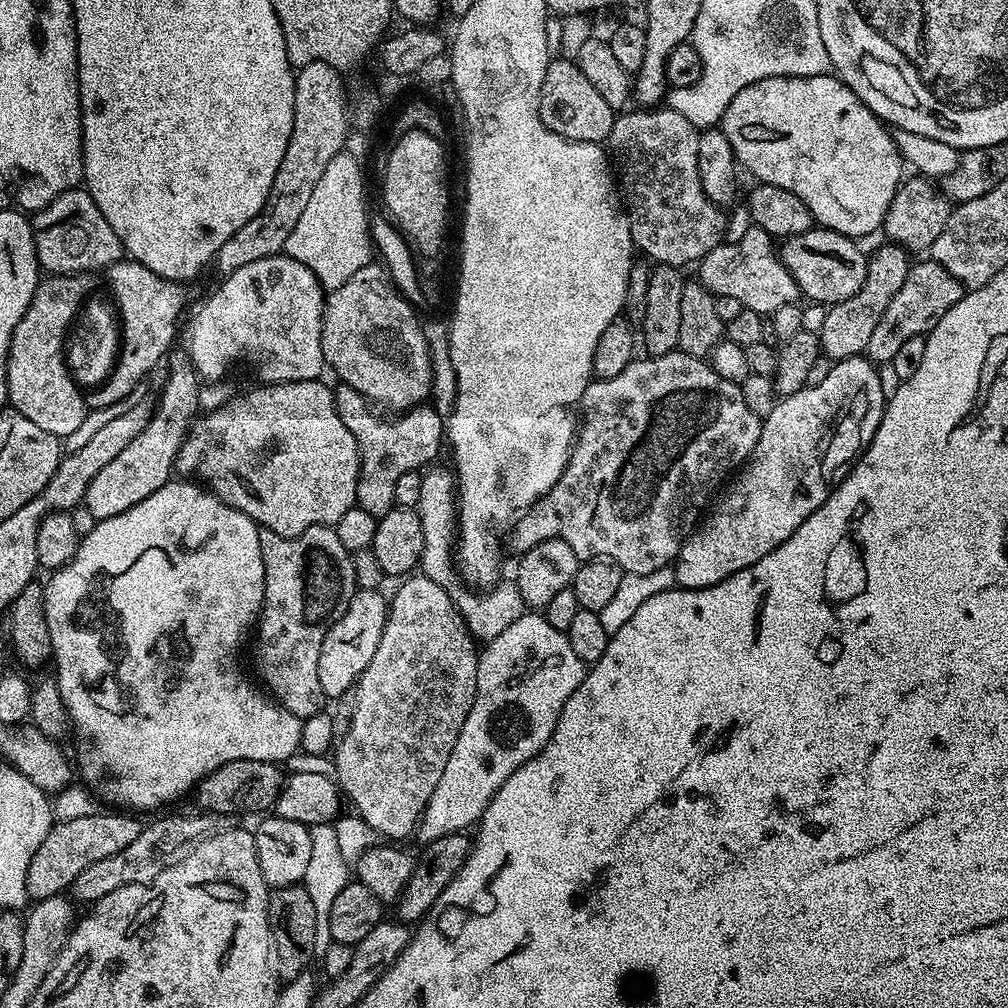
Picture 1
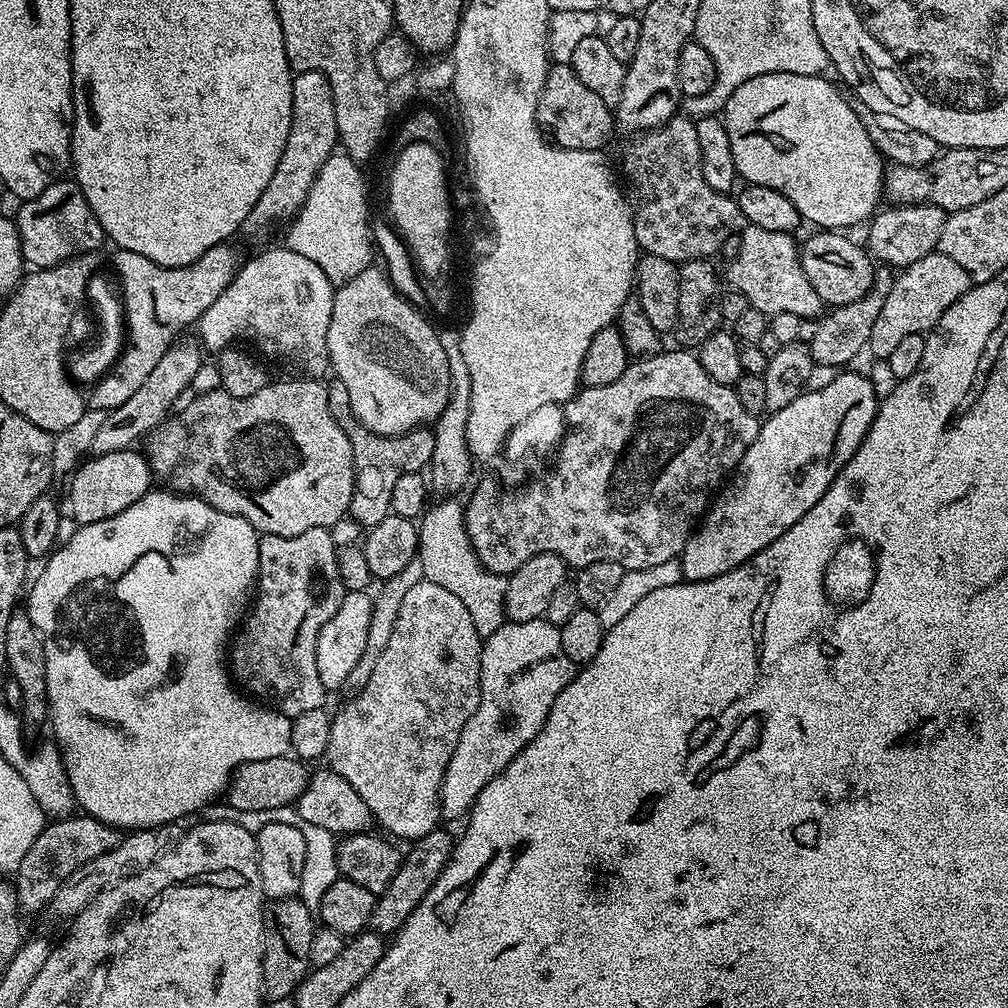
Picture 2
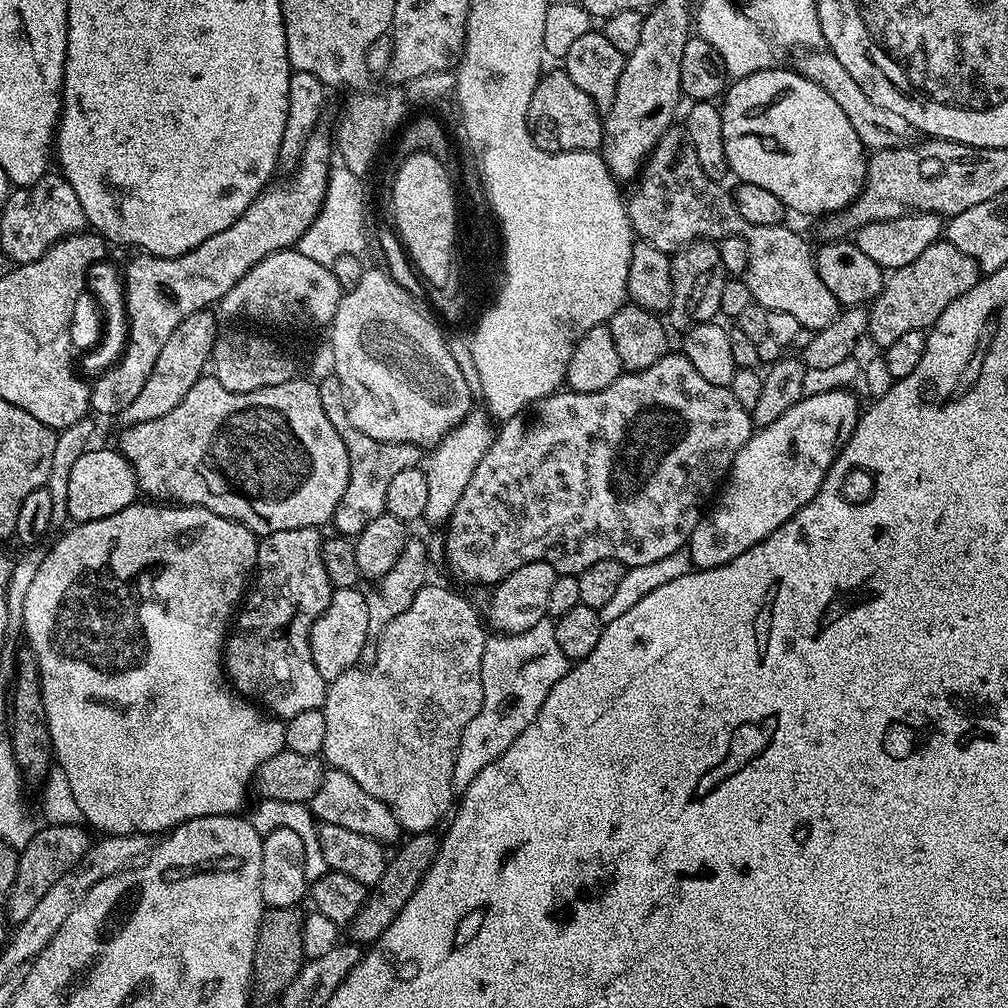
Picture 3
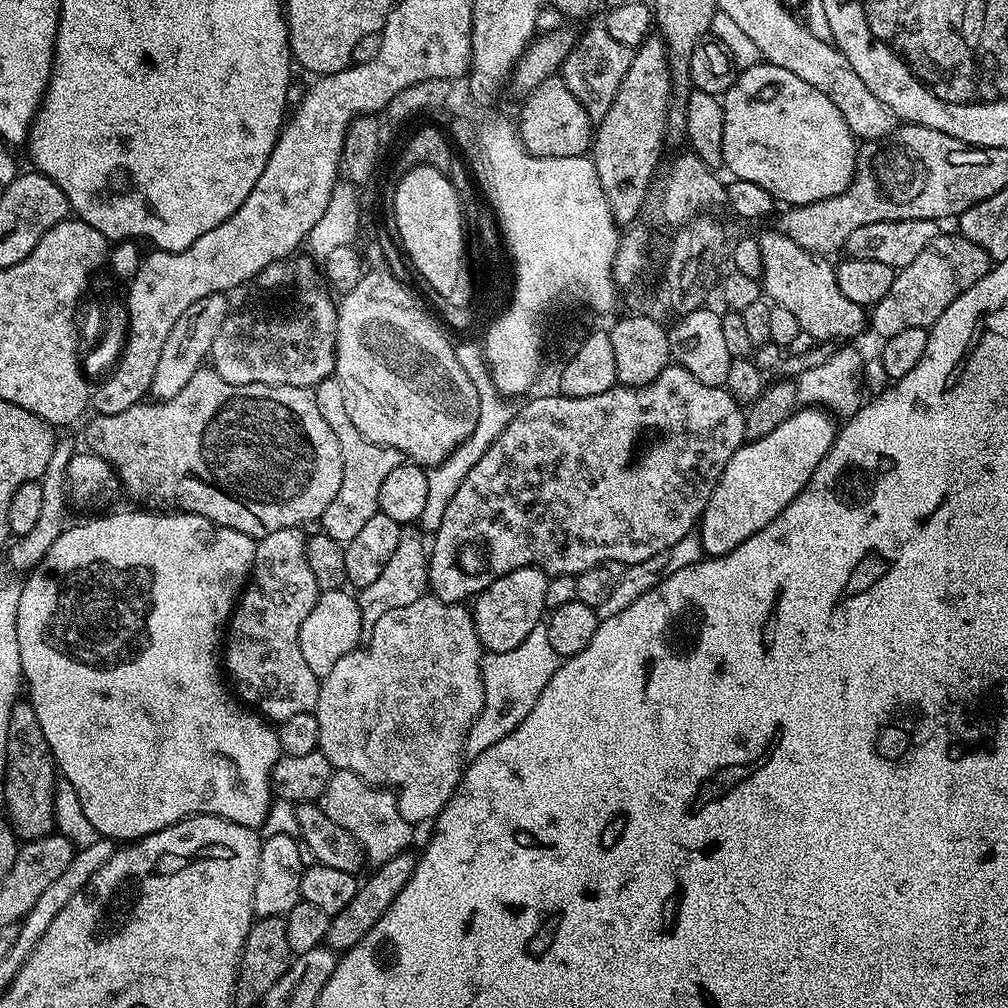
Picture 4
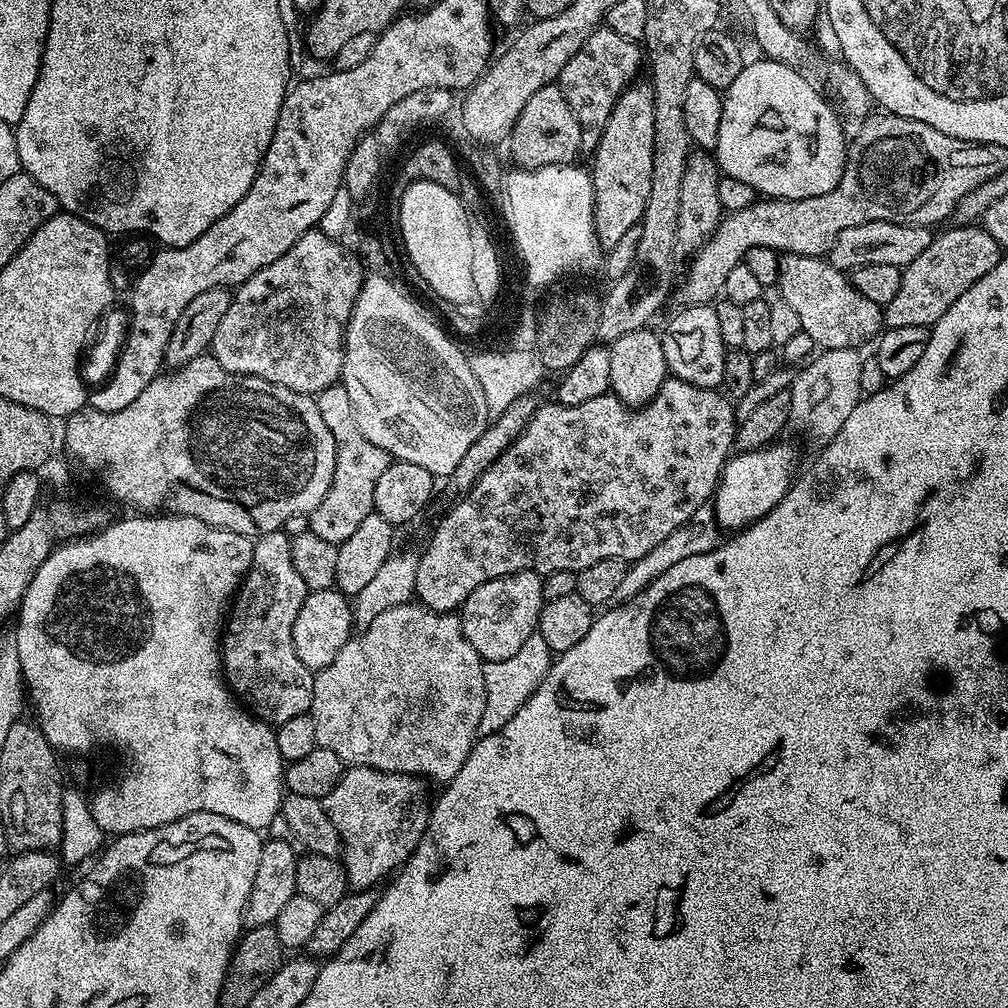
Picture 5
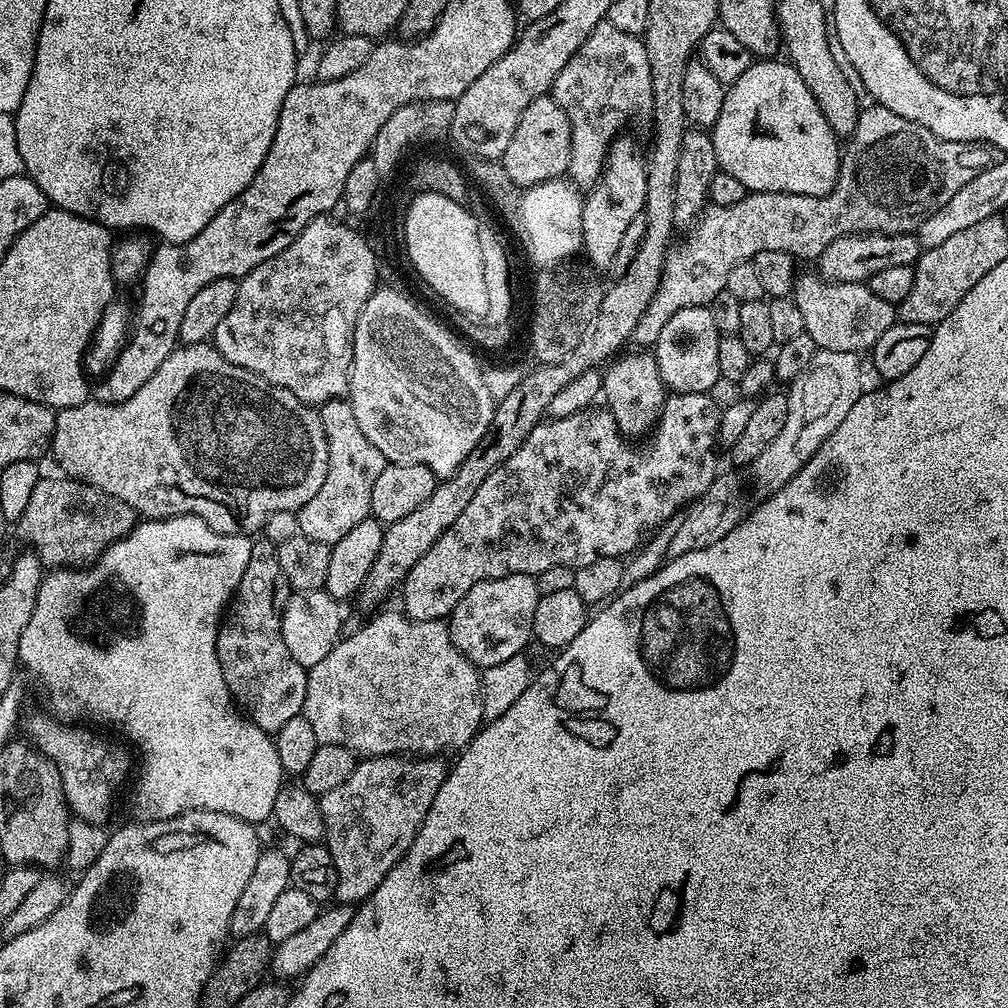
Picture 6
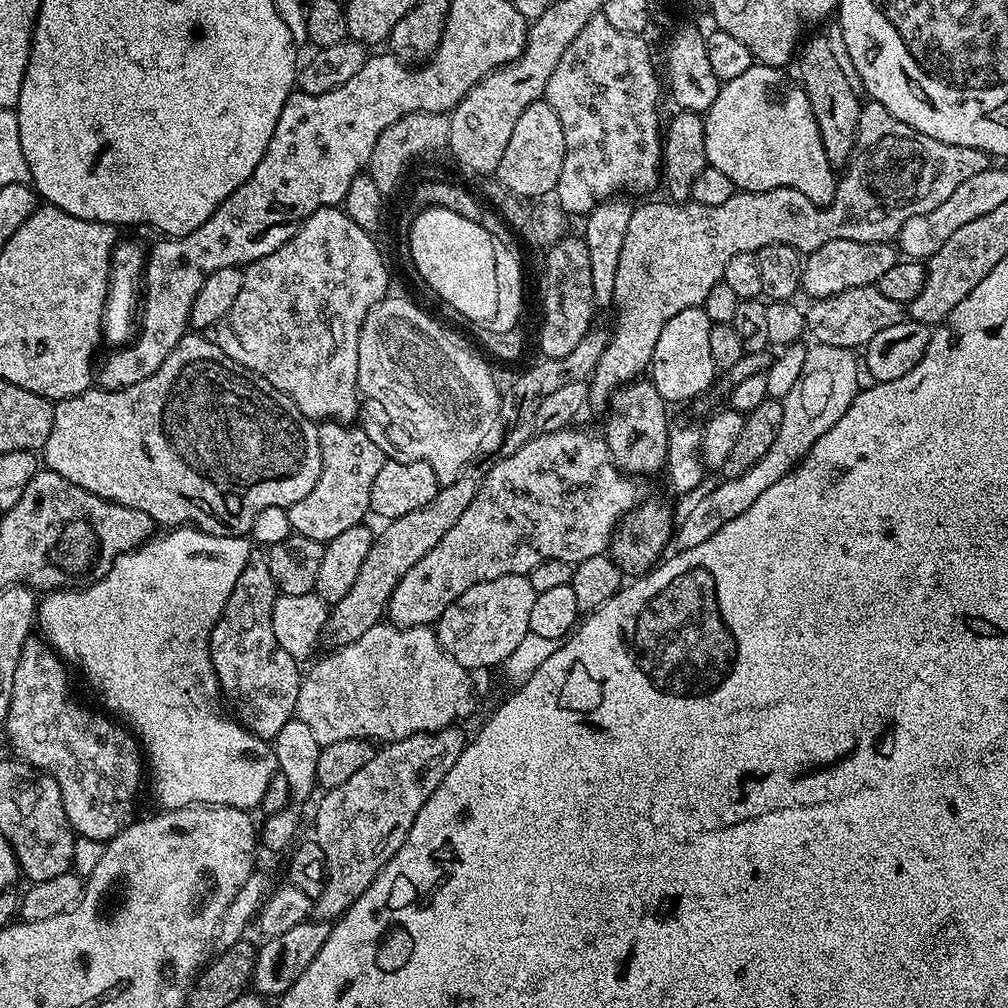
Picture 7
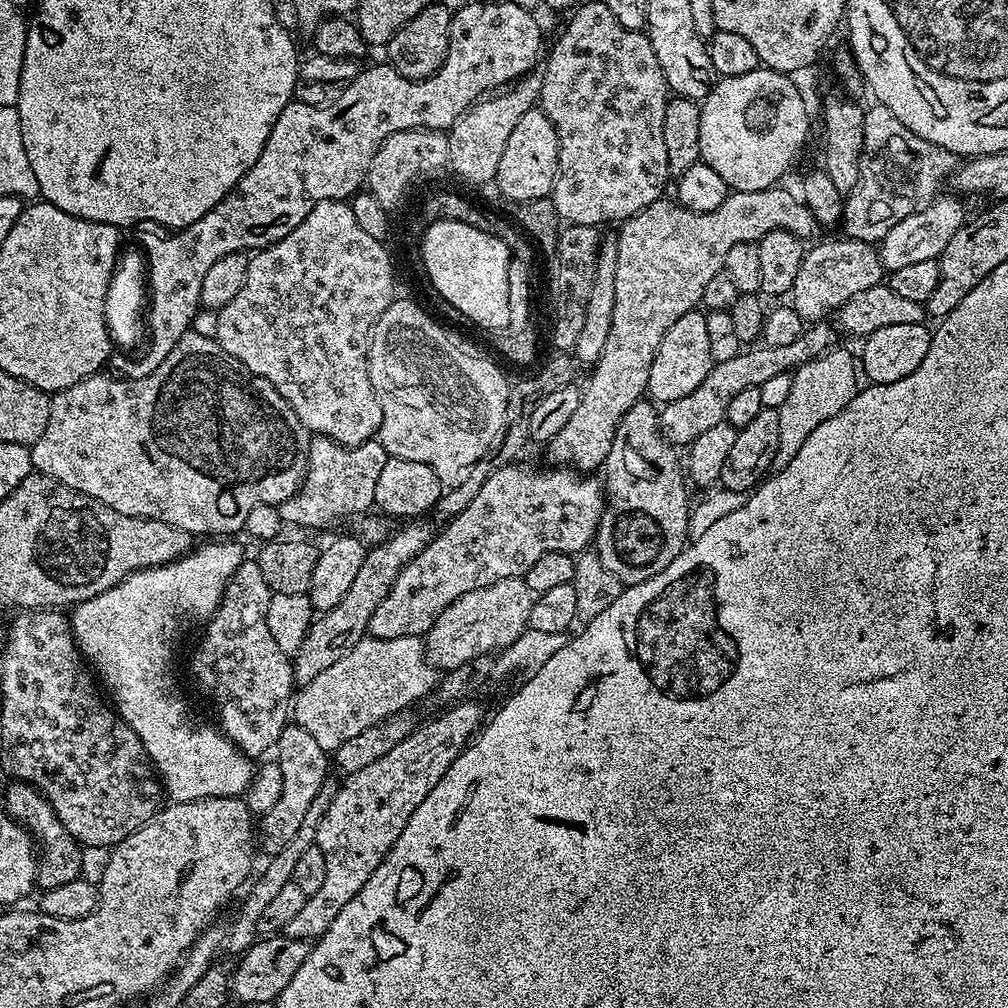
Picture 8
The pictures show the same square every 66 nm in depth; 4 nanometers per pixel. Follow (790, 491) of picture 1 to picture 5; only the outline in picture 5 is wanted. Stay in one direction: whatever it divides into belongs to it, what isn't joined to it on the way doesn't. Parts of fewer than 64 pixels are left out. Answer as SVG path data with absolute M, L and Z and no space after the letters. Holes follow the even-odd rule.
M773 442L767 448L759 448L753 452L741 452L733 455L725 464L724 472L720 476L720 483L716 485L714 493L716 522L721 529L732 528L728 530L739 530L750 527L754 522L758 522L758 518L770 514L770 510L774 510L774 506L778 506L780 499L786 495L798 472L798 468L796 469L796 448L792 444L780 443Z

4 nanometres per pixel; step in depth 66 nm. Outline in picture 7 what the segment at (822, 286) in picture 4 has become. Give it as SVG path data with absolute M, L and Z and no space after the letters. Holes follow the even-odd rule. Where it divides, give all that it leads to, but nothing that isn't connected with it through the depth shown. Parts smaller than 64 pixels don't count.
M867 284L846 290L842 294L827 296L821 300L813 299L806 308L806 328L812 332L812 340L826 346L863 349L874 338L886 330L886 326L898 326L906 318L905 305L894 302L878 286Z

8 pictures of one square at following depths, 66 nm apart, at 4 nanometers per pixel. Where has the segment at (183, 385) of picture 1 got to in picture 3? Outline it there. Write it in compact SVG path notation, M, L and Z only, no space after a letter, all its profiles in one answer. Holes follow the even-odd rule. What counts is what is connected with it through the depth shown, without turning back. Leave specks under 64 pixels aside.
M89 447L70 469L70 482L66 486L66 510L68 520L76 524L110 518L110 514L118 514L118 510L126 510L135 503L138 496L132 463L115 447L96 447Z

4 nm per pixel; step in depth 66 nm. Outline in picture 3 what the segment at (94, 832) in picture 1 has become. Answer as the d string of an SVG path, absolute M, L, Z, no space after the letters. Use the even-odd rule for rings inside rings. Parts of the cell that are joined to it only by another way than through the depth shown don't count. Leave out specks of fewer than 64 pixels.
M48 824L41 832L40 829L33 831L30 842L19 849L18 874L6 905L7 919L13 925L21 924L34 911L34 906L38 906L38 901L50 891L50 886L54 886L62 874L69 872L88 853L90 837L87 831L87 827L79 824Z

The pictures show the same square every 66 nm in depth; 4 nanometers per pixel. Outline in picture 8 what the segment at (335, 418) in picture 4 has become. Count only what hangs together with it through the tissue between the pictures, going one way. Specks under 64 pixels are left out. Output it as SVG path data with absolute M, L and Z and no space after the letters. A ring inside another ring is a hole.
M313 435L304 481L293 496L278 506L283 523L288 526L298 524L302 528L324 528L343 516L359 517L367 513L374 505L374 489L382 466L386 466L389 458L387 450L376 438L345 448L330 438Z

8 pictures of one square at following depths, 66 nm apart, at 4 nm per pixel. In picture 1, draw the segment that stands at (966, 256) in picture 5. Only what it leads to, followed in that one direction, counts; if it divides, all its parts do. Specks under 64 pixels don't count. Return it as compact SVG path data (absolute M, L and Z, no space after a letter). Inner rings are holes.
M931 258L924 259L921 264L913 263L909 267L906 282L902 282L898 294L894 294L890 306L886 306L886 314L882 314L882 322L878 322L878 327L870 338L866 356L877 365L891 362L894 354L898 354L898 350L906 343L906 338L927 337L934 330L934 326L942 322L942 314L946 314L946 310L950 310L954 302L964 297L964 285L958 282L958 278L954 278L954 274L950 274L950 270L946 270Z

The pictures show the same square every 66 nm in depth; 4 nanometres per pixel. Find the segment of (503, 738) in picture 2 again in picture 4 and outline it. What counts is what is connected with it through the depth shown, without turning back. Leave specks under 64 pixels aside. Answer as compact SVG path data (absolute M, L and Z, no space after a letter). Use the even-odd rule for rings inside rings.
M544 626L530 630L530 634L526 634L526 642L518 642L514 650L488 652L480 662L484 687L482 710L474 726L470 726L470 734L464 743L465 753L472 758L478 757L510 735L522 722L522 718L534 710L542 690L546 690L546 682L554 678L561 663L554 646L550 646L550 634Z

